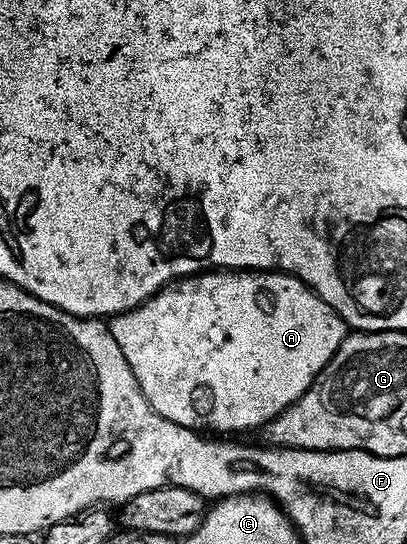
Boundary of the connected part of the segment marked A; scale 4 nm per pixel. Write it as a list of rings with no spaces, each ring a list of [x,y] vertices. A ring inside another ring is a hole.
[[[208,270],[197,272],[194,276],[184,276],[183,279],[168,284],[155,296],[150,296],[146,302],[139,304],[131,312],[123,312],[119,316],[112,316],[109,327],[117,346],[121,346],[121,354],[125,354],[125,362],[133,370],[133,378],[137,378],[139,388],[145,394],[149,406],[161,414],[161,418],[169,418],[169,422],[177,422],[186,428],[207,430],[212,428],[215,434],[235,434],[246,428],[262,429],[284,412],[294,400],[299,400],[301,394],[311,387],[314,380],[319,379],[321,370],[337,354],[341,342],[349,334],[349,329],[333,310],[307,284],[300,282],[297,276],[290,276],[288,272],[278,270]]]

